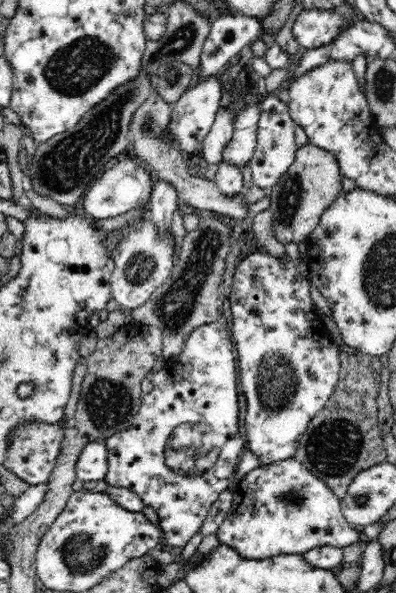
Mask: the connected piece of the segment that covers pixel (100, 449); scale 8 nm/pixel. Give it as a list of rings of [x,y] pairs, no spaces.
[[[93,442],[85,445],[76,463],[76,479],[81,481],[100,482],[104,480],[108,466],[108,453],[104,442]]]

